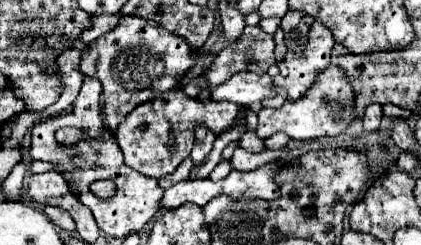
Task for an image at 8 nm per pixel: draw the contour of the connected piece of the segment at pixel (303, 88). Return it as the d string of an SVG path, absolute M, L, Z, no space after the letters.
M315 20L309 30L309 40L301 54L287 54L283 66L287 68L287 76L275 76L273 82L287 90L291 100L303 98L309 86L315 82L317 74L329 66L329 56L335 40L333 34L323 26L323 22Z

